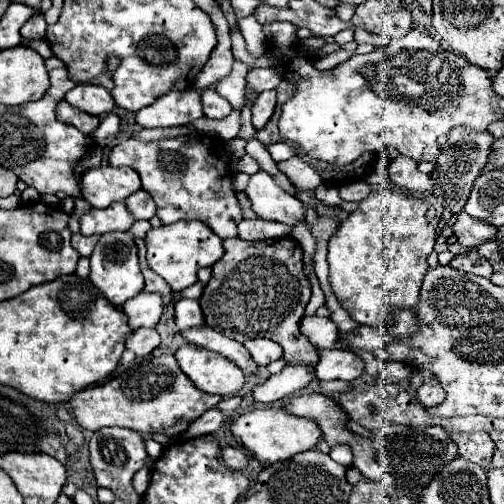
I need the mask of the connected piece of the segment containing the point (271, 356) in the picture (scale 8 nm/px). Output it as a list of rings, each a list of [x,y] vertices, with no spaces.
[[[260,338],[248,340],[248,342],[244,342],[244,348],[252,354],[252,360],[258,366],[268,366],[270,362],[274,362],[274,360],[278,360],[282,356],[282,348],[276,342],[264,340],[264,338],[262,340]]]

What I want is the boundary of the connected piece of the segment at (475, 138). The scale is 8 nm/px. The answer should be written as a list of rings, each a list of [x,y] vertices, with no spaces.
[[[454,128],[450,132],[450,146],[446,146],[438,160],[436,160],[436,170],[432,172],[432,178],[434,178],[434,196],[438,198],[438,202],[452,212],[452,216],[460,214],[466,200],[468,200],[468,194],[470,194],[470,188],[474,184],[474,180],[480,176],[480,172],[484,170],[486,162],[488,162],[488,152],[494,144],[494,136],[488,134],[488,132],[472,132],[468,128]]]

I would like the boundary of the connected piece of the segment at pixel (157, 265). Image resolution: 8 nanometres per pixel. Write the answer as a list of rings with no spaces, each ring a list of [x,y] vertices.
[[[190,220],[190,222],[174,222],[174,224],[168,224],[168,226],[158,226],[158,228],[152,228],[146,238],[146,260],[148,260],[148,266],[160,274],[168,286],[174,290],[174,292],[180,292],[188,286],[192,286],[198,278],[196,278],[196,272],[204,266],[212,266],[216,264],[222,254],[224,254],[224,248],[222,248],[222,238],[216,236],[210,226],[206,226],[204,222],[200,220]]]

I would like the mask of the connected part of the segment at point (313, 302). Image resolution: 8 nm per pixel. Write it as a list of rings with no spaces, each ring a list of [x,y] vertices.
[[[314,282],[314,284],[312,284],[312,298],[310,298],[310,302],[308,302],[306,310],[304,310],[304,316],[316,314],[316,308],[320,308],[322,304],[324,304],[324,294],[322,294],[322,290],[320,290],[320,284]]]

